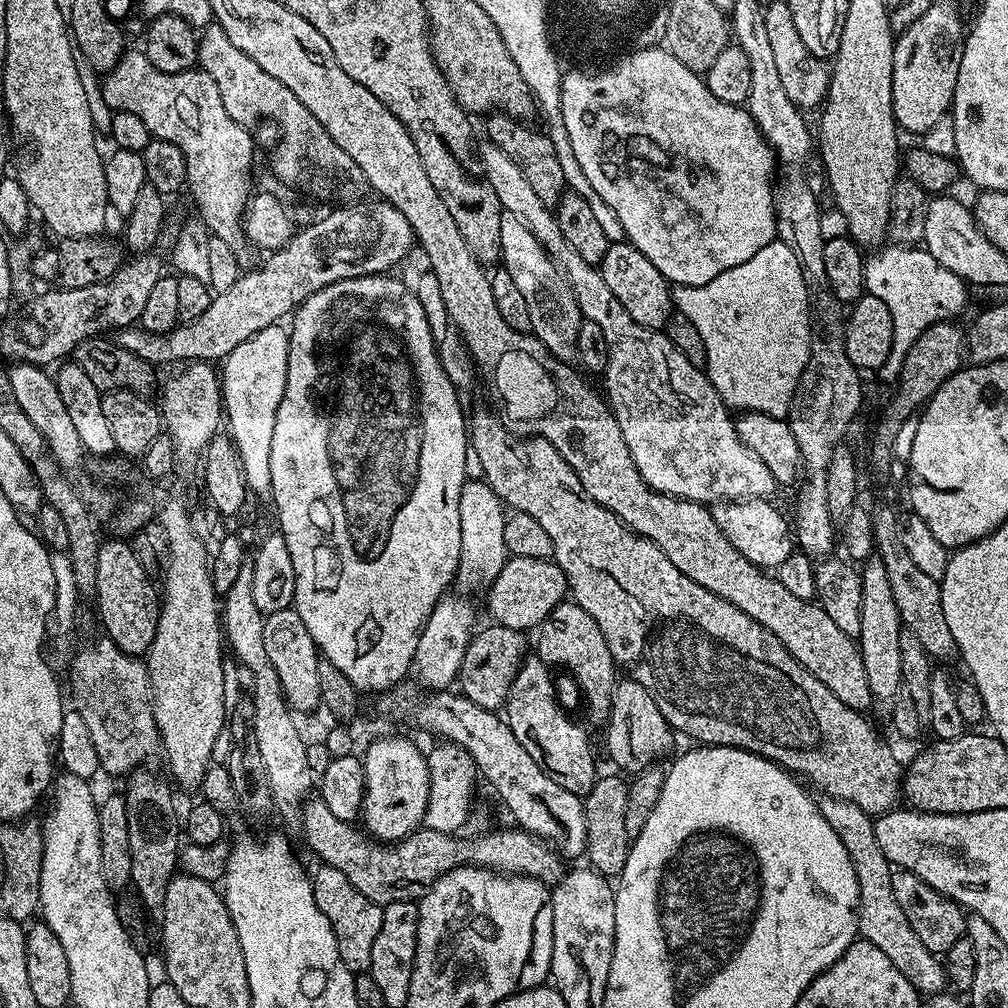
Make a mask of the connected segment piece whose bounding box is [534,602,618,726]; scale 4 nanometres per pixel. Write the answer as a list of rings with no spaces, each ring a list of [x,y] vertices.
[[[563,602],[538,627],[534,636],[534,652],[543,664],[565,668],[576,679],[584,700],[588,703],[588,720],[592,724],[607,725],[612,713],[612,695],[618,679],[618,665],[612,659],[610,646],[598,630],[598,622],[574,602]]]

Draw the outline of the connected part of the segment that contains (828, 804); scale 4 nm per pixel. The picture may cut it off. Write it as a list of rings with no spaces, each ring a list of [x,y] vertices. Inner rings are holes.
[[[825,795],[819,801],[820,813],[834,826],[838,838],[846,846],[852,865],[856,867],[856,877],[860,883],[860,930],[859,935],[869,940],[906,978],[910,978],[916,991],[921,994],[940,994],[946,988],[946,973],[944,965],[938,959],[937,953],[926,950],[918,934],[914,934],[914,926],[906,922],[906,914],[902,914],[902,906],[894,898],[892,885],[893,865],[889,863],[886,855],[879,849],[875,838],[873,817],[863,812],[854,802],[835,800],[833,796]]]

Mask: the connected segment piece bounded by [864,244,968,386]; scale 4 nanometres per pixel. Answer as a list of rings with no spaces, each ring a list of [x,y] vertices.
[[[893,244],[871,253],[865,259],[864,282],[865,291],[869,295],[881,299],[889,307],[890,316],[893,319],[894,339],[890,348],[890,355],[886,358],[886,362],[876,370],[876,376],[879,376],[884,383],[892,386],[898,382],[904,360],[919,336],[929,326],[937,324],[937,322],[957,319],[956,316],[966,306],[968,286],[960,276],[942,267],[934,256],[929,254],[927,249]]]

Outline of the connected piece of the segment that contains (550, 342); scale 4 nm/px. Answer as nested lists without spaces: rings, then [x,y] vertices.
[[[507,214],[502,218],[500,235],[500,259],[502,266],[514,278],[520,293],[526,297],[530,309],[531,335],[537,336],[559,360],[568,362],[576,356],[576,339],[580,333],[582,317],[580,307],[574,298],[572,288],[564,278],[564,273],[548,257],[547,250],[534,238],[534,234],[518,222],[518,218]]]

